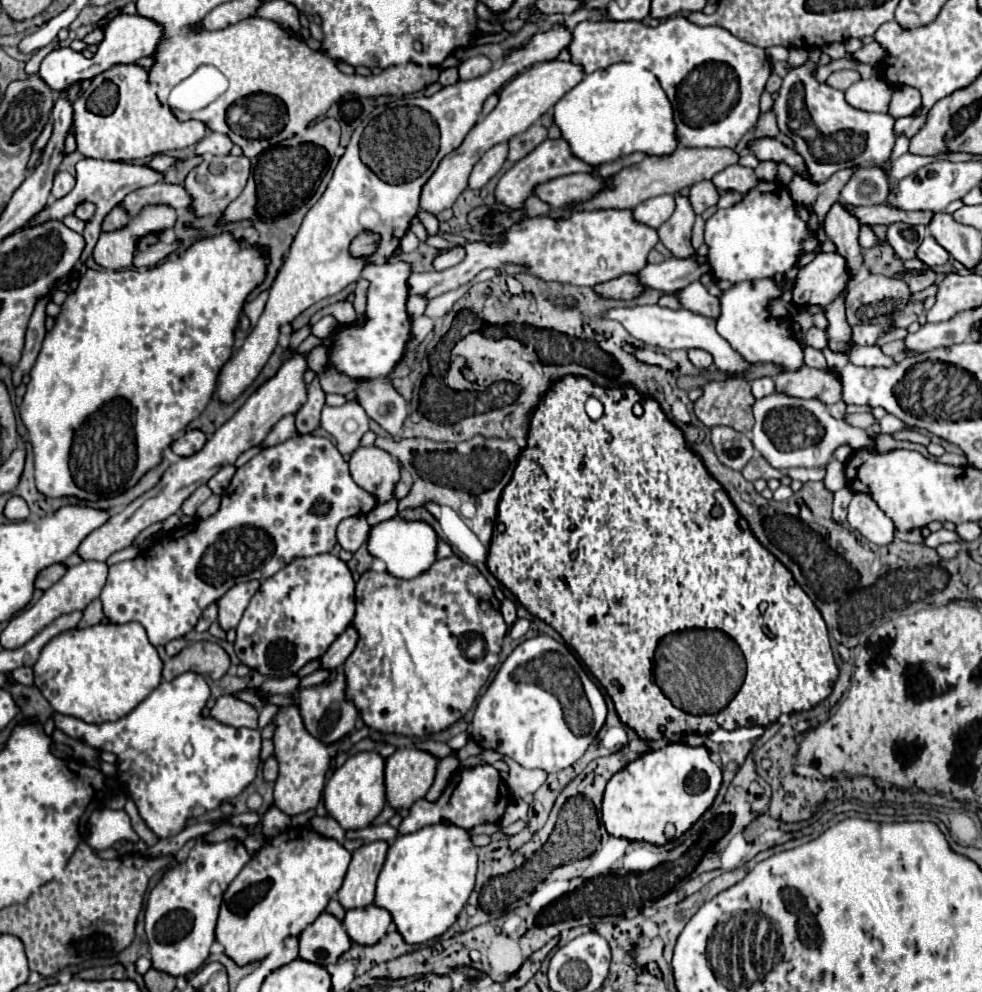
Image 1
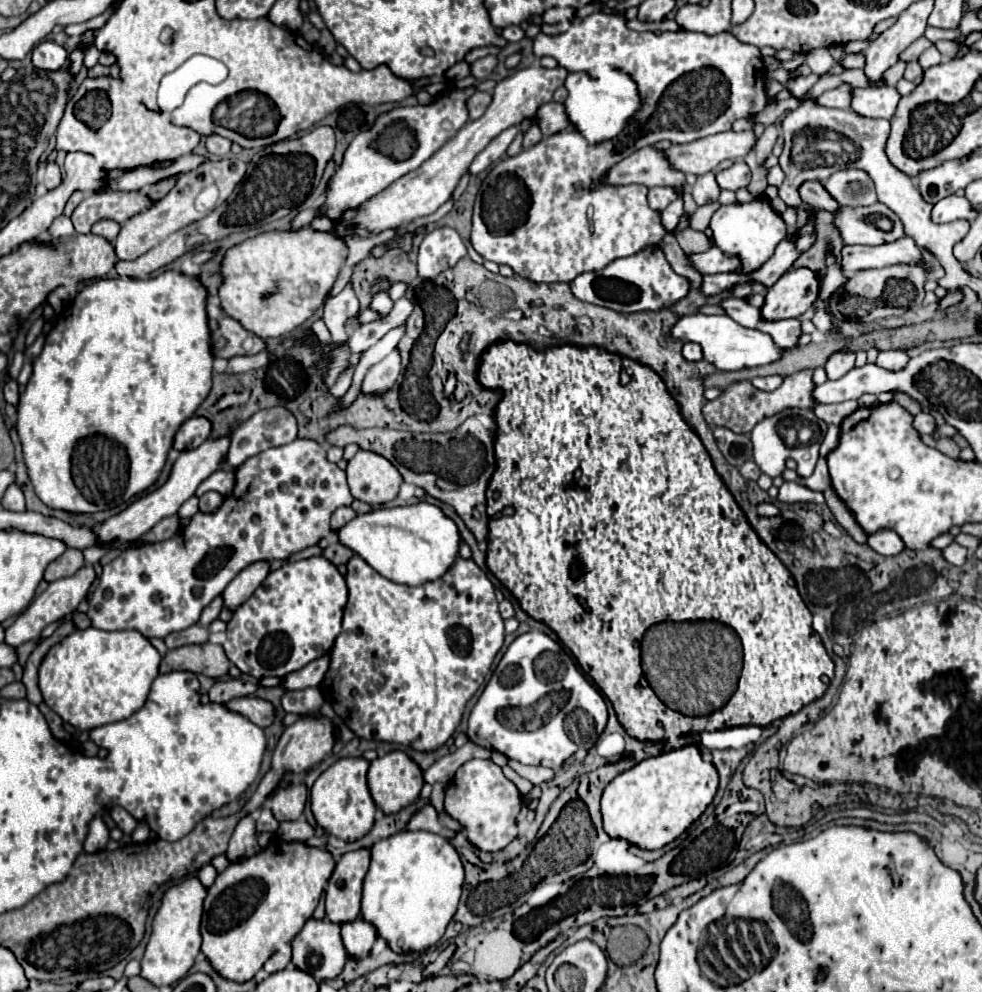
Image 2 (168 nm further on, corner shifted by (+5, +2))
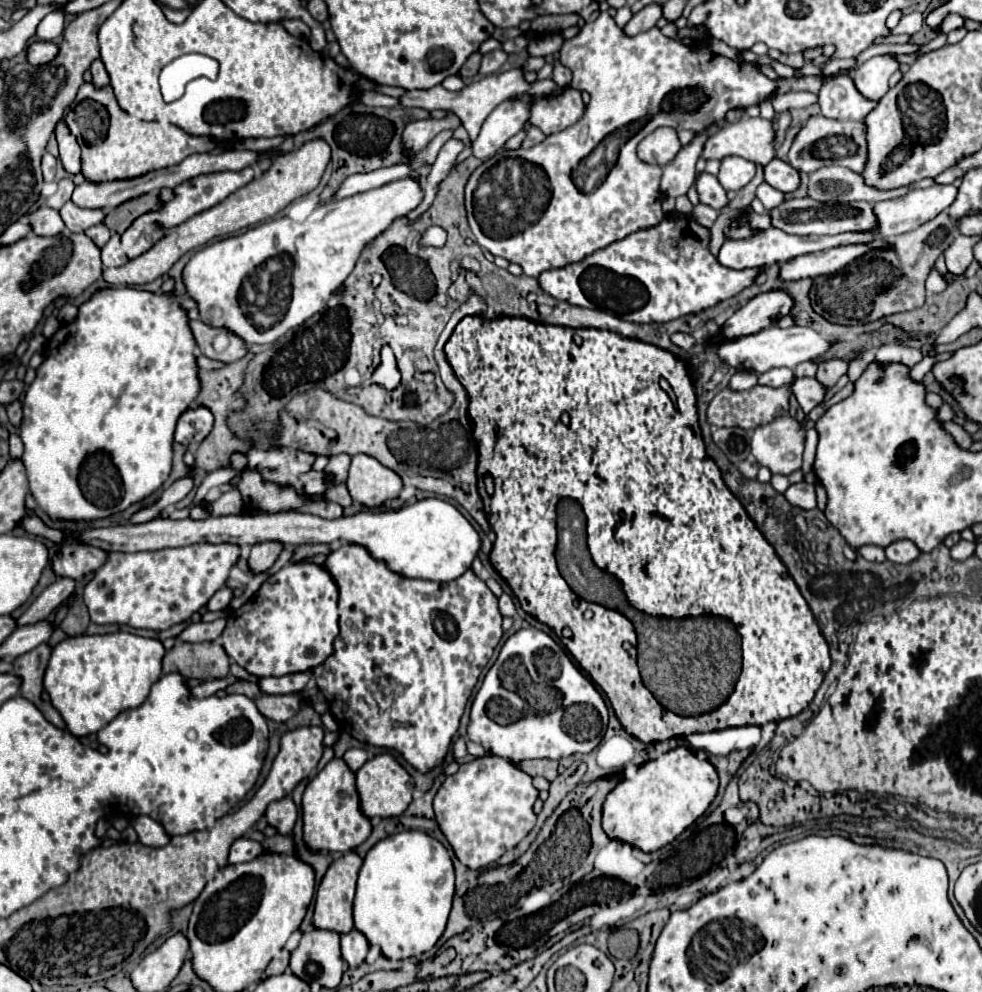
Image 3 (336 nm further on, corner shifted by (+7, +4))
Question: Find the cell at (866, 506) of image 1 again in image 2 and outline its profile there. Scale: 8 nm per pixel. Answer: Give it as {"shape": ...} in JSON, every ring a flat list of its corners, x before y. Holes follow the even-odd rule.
{"shape":[[877,530,877,534,869,534,867,536,867,544,883,554,883,556,893,556,893,554,899,554,905,546,901,542,901,538,893,532,893,530]]}

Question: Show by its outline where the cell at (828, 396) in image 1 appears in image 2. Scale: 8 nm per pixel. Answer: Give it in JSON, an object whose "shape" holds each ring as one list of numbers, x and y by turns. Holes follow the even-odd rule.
{"shape":[[801,370,797,374,785,376,783,384,773,392,761,392,753,388,751,382,735,382,721,390,719,398,703,406,703,418,709,426,725,426,737,434,747,434,761,418,777,414,785,408,813,408,817,402,813,398,813,370]]}

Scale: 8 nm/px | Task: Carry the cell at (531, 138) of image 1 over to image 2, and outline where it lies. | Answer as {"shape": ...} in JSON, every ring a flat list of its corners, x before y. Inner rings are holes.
{"shape":[[533,124,533,126,525,132,525,136,523,136,523,148,531,148,531,146,533,146,533,144,537,144,541,138,543,138,543,134,541,134,539,126,537,126,537,124]]}

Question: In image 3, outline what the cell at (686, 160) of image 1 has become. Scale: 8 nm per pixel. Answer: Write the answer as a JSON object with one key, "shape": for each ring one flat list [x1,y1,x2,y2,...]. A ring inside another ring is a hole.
{"shape":[[741,118,717,130,703,148,703,158,723,160,725,156,743,156,755,164,769,164,775,158,773,122,765,118]]}

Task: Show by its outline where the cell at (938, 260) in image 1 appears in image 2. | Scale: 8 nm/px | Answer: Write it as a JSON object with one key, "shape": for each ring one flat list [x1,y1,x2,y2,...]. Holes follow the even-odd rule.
{"shape":[[909,236,881,246,845,246,841,254,843,270,883,268,891,264,913,262,921,262,921,248]]}

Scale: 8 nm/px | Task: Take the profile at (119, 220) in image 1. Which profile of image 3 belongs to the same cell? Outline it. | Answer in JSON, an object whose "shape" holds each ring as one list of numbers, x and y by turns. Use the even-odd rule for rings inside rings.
{"shape":[[97,224,97,226,91,226,91,228,87,228,87,232,85,232,99,248,103,248,105,244,107,244,107,240,109,240,109,236,111,236,111,232,109,232,109,228,107,226,103,226,103,224]]}

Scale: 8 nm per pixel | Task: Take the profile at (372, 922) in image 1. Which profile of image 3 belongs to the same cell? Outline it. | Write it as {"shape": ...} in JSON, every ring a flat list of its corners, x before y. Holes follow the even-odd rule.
{"shape":[[351,930,341,936,341,956,349,964,349,968,357,968,363,964,369,950,367,938,359,930]]}

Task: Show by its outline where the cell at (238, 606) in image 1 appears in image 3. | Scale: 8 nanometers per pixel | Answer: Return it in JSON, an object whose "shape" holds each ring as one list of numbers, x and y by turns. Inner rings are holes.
{"shape":[[267,542,267,544,255,544,251,548,251,556,249,556,249,566,253,572,265,572,267,568,273,566,273,562,279,558,281,550,285,546,283,544,275,544,275,542]]}

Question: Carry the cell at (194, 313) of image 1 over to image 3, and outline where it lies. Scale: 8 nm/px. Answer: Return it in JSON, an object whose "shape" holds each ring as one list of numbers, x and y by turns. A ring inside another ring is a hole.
{"shape":[[105,288,97,290,89,302,79,308,79,316,71,324,63,324,57,334,47,342,47,358,37,368,35,382,27,388,25,402,23,402,23,424,19,436,25,444,25,452,21,456,27,468,27,480,33,498,41,506,41,510,53,520,99,520,111,514,117,514,129,508,135,502,151,496,171,474,173,462,173,432,177,418,189,408,189,404,197,398,199,392,199,378,197,378,197,364,195,364,195,340,187,326,185,310,173,302,171,294,151,294,137,288]]}

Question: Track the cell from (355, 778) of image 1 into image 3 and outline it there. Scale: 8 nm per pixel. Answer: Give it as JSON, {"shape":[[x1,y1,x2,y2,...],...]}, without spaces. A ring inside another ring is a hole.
{"shape":[[333,758,303,792,303,842,309,850,349,852,363,844,371,834,371,822,359,810,355,774,341,758]]}

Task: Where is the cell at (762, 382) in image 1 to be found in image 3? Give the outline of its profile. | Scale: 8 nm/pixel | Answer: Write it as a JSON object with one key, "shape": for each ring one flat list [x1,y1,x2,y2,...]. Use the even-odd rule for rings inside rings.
{"shape":[[771,368,763,374,759,374,759,384,765,384,765,386,789,386,791,382,795,380,795,374,791,368]]}

